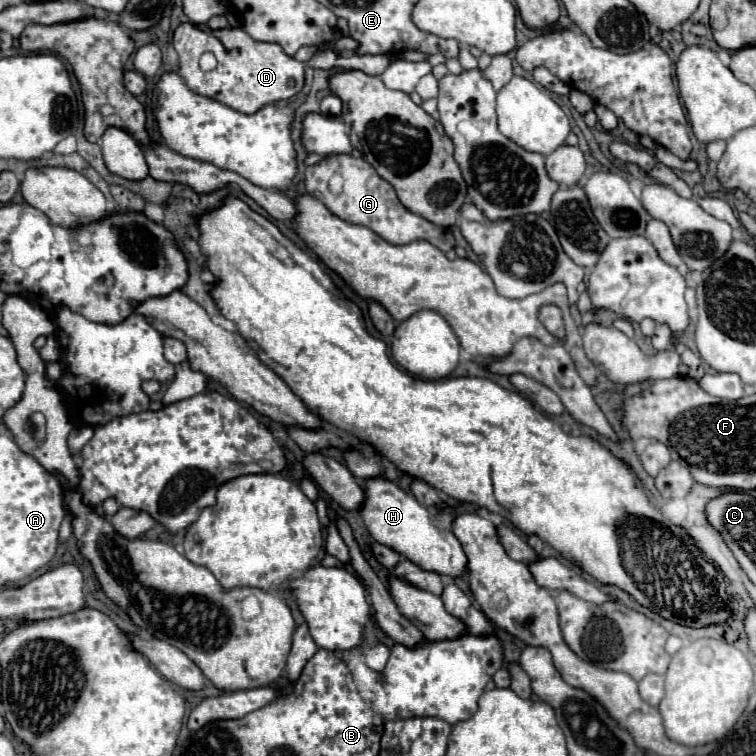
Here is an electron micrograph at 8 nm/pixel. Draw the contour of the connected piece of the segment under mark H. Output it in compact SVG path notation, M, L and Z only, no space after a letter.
M383 477L365 479L363 491L365 491L365 501L359 509L359 515L375 541L395 549L399 555L407 557L419 567L425 567L427 571L437 571L441 575L451 575L451 577L465 573L467 559L461 549L461 543L451 533L451 529L445 527L439 519L435 519L427 507L417 503L413 495L409 495L397 483L387 481Z

